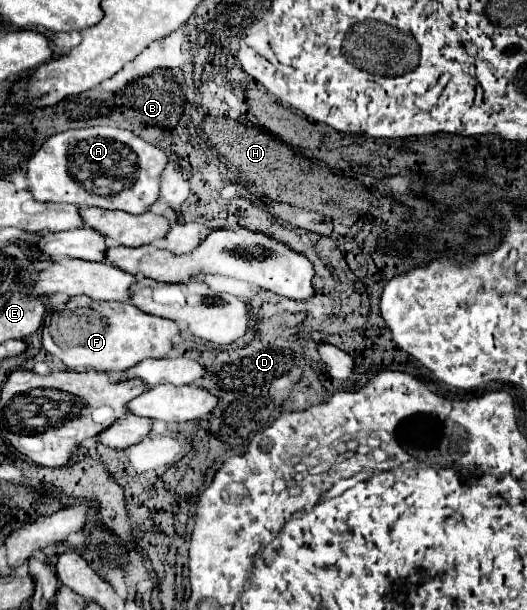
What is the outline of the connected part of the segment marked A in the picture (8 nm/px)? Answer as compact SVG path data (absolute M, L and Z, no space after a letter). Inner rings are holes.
M94 126L50 136L28 160L26 180L30 194L38 202L66 202L142 214L158 198L158 180L166 164L168 156L160 148L132 132L112 126Z

